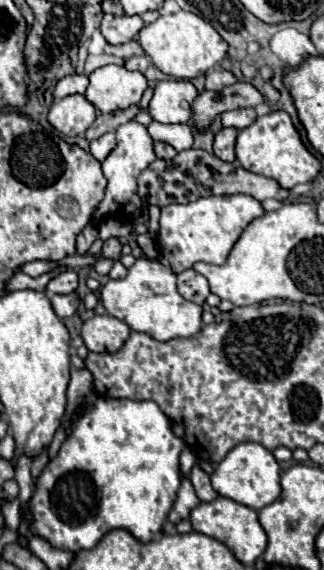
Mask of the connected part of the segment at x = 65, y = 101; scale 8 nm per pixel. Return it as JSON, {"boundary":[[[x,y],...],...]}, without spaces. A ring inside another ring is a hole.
{"boundary":[[[72,94],[60,98],[58,102],[52,104],[48,114],[48,122],[66,136],[84,134],[94,120],[96,120],[96,108],[86,100],[84,94]]]}

